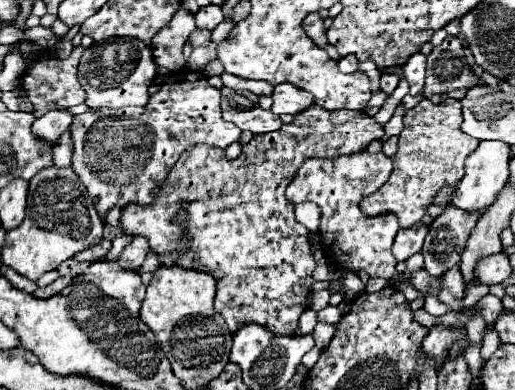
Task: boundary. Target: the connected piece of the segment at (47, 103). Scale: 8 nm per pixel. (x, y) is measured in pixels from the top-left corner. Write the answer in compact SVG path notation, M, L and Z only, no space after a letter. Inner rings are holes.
M74 46L72 54L66 60L58 60L58 58L44 58L40 56L36 60L36 64L32 68L28 68L22 76L22 88L26 90L32 106L34 106L34 116L40 118L42 114L46 114L48 110L56 110L56 108L70 108L76 104L82 104L86 100L84 88L78 82L78 64L80 64L80 56L84 52L84 46Z

